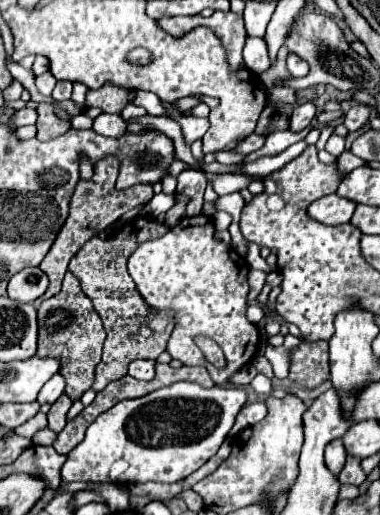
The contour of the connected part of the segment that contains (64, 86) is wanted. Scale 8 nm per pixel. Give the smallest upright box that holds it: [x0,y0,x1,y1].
[51,81,71,101]

